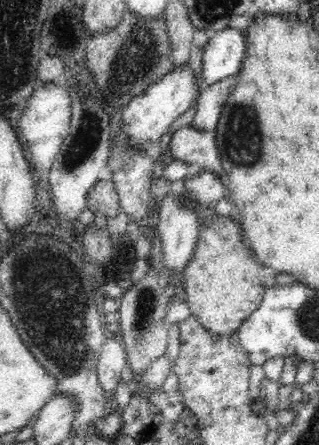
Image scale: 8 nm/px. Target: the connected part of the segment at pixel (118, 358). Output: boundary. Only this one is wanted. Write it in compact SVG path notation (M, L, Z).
M110 335L102 346L97 364L98 378L101 387L105 390L106 398L115 400L115 390L121 380L122 370L126 366L124 345L119 335Z

